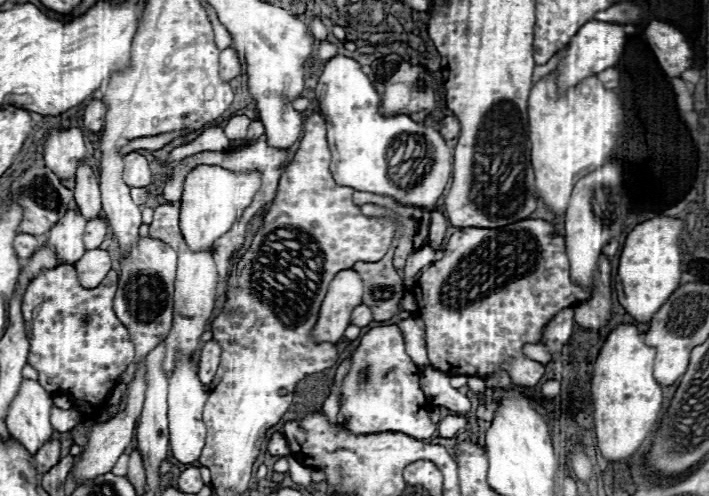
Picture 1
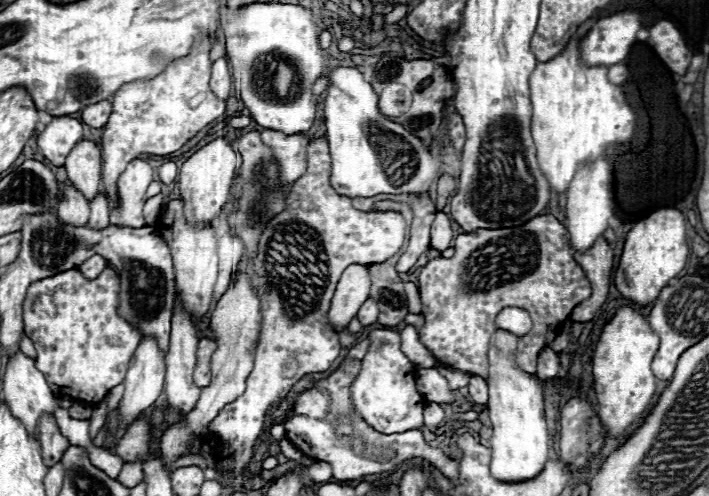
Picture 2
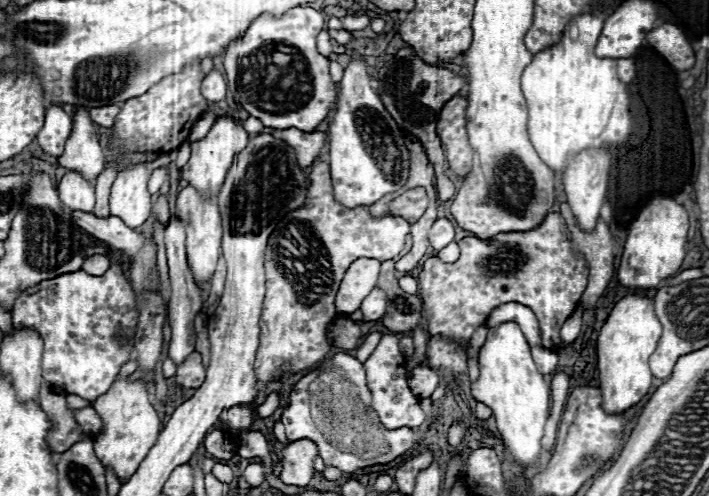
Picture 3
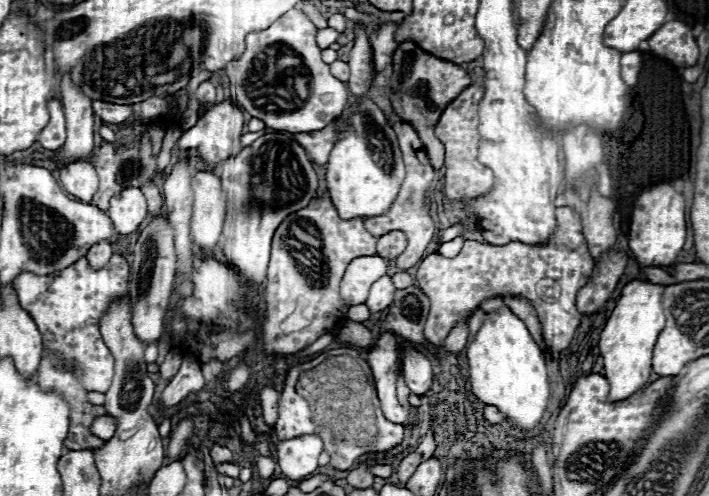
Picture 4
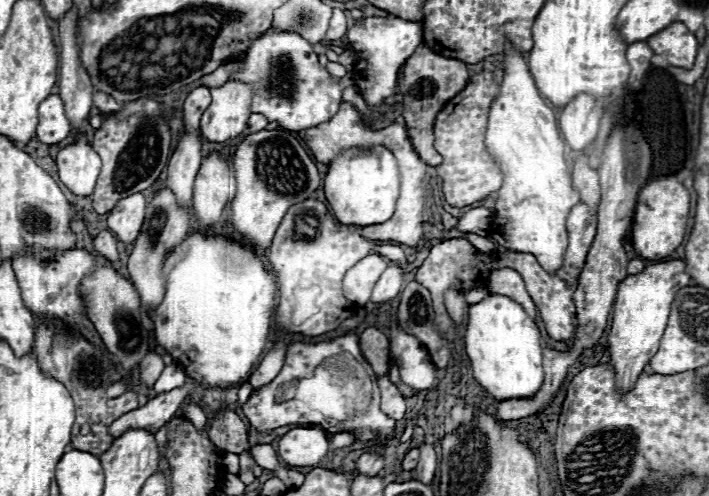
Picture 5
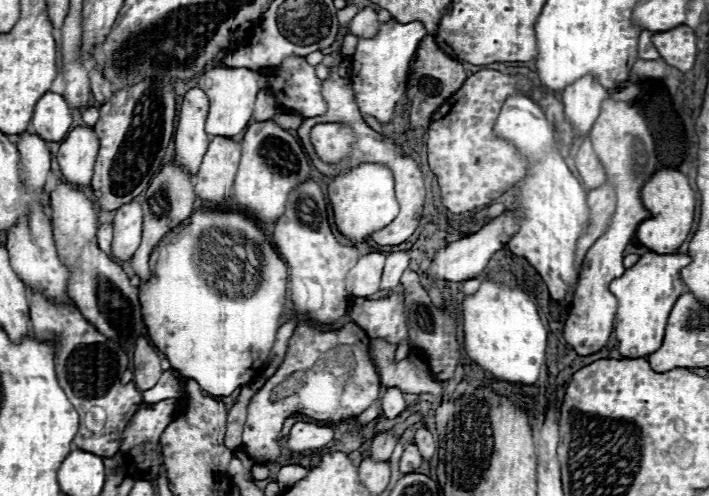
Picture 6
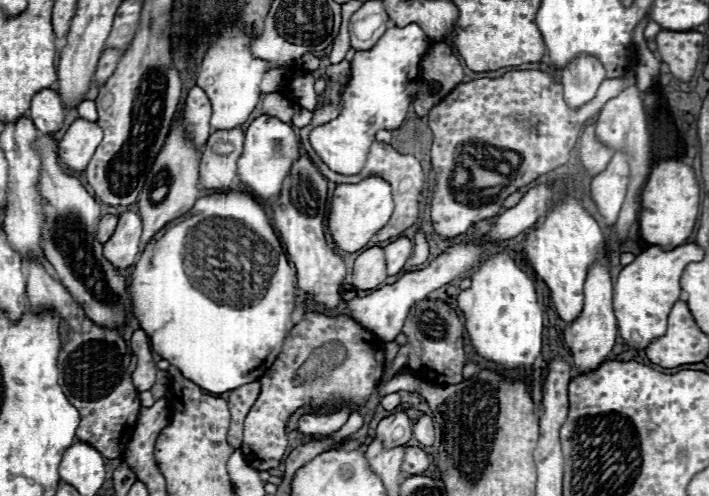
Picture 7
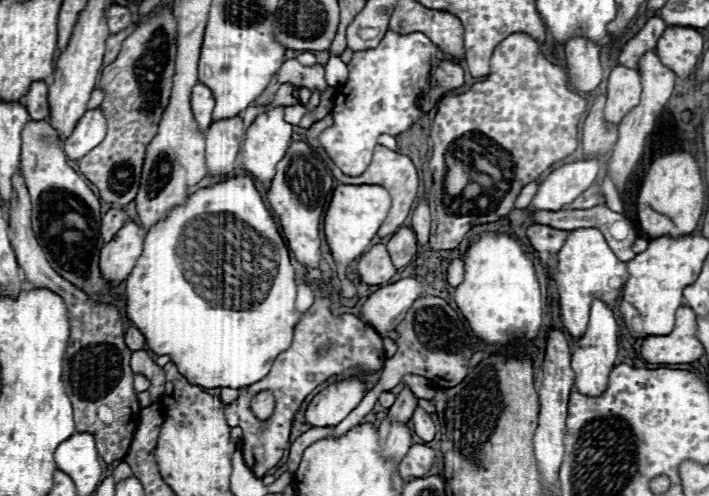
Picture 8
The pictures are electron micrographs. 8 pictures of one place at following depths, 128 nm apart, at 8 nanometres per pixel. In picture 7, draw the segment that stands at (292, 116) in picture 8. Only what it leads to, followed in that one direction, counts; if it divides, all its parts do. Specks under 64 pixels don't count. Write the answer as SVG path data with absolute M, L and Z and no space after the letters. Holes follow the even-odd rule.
M276 92L264 96L264 114L268 114L268 116L276 116L276 118L280 118L280 120L284 120L284 122L290 122L292 116L294 116L298 110L300 110L300 108L298 108L296 104L292 104L290 100L282 98L282 96L276 94Z

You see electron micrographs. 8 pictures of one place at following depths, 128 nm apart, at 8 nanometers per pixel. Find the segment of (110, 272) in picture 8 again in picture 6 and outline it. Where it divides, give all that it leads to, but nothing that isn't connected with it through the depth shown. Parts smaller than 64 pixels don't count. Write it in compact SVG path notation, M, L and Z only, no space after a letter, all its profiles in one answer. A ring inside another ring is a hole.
M138 202L124 204L114 216L114 240L110 256L114 260L130 260L140 246L142 236L142 208Z

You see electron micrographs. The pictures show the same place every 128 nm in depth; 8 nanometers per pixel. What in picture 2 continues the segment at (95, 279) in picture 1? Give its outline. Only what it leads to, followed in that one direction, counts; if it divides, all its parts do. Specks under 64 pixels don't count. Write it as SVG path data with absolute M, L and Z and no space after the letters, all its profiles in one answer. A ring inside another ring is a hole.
M94 254L92 258L88 258L78 270L88 278L88 280L94 280L104 268L108 266L108 262L102 258L102 256L98 256L98 254Z

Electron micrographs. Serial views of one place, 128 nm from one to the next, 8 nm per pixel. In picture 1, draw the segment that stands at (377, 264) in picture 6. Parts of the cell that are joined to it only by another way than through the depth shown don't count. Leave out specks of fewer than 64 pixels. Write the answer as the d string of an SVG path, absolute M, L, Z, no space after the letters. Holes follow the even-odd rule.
M342 270L328 286L318 322L312 330L316 342L338 342L350 326L350 314L356 304L362 304L362 280L354 270Z

